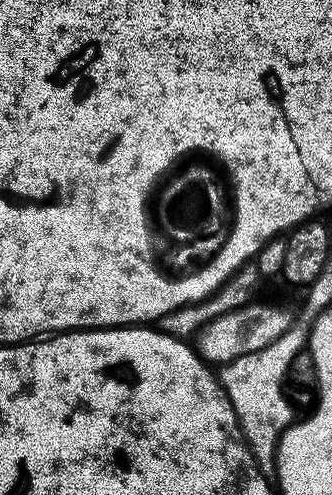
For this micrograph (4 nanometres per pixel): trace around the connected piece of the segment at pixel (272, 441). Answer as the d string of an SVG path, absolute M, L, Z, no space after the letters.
M292 325L291 330L285 332L285 336L280 336L278 340L273 340L269 348L261 348L261 352L249 352L249 356L241 356L228 362L217 374L223 384L223 391L233 404L233 412L237 416L247 447L253 452L259 471L268 476L274 475L275 453L279 441L293 421L291 406L283 395L287 369L293 356L297 356L297 352L301 352L308 342L308 327Z

